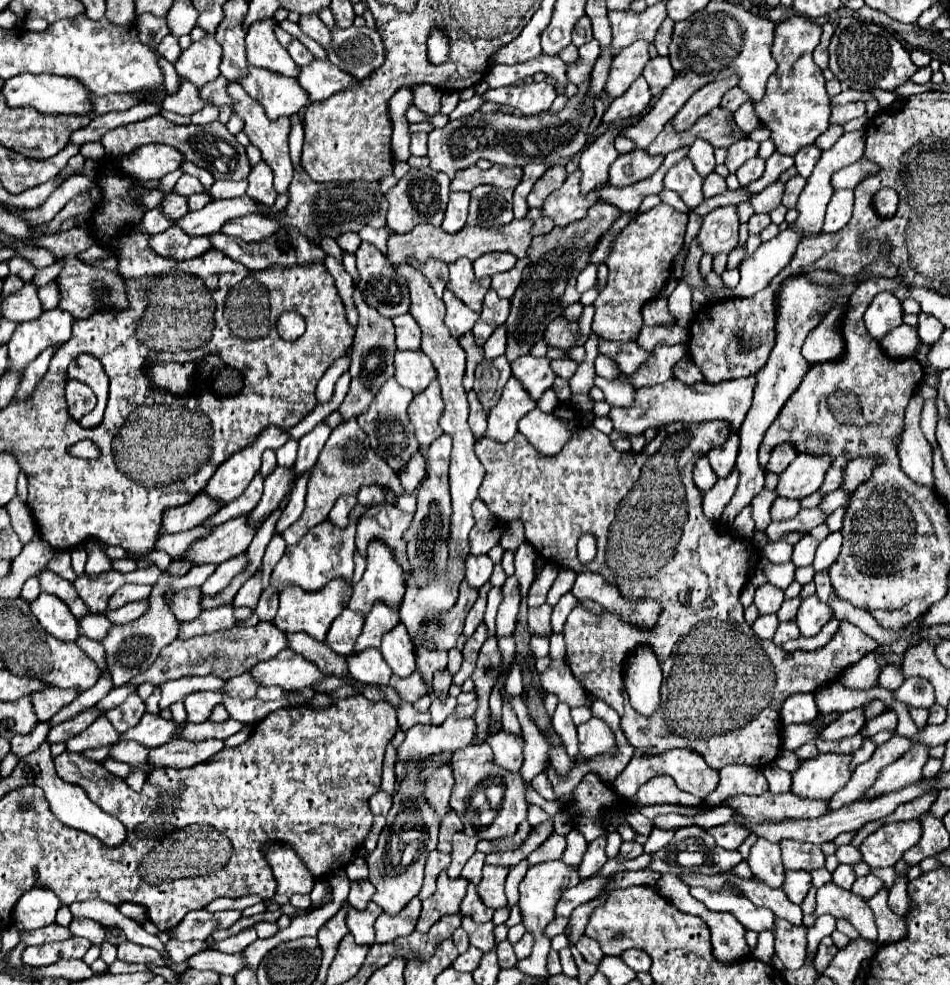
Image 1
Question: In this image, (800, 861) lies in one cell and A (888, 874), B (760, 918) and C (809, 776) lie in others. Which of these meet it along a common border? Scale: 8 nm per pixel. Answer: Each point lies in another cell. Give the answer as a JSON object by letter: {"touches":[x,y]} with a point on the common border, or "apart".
{"A":"apart","B":"apart","C":"apart"}

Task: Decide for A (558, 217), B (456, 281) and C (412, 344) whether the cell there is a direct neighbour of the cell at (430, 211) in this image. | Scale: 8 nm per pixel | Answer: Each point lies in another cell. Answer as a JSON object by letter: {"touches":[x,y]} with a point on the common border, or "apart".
{"A":"apart","B":"apart","C":"apart"}

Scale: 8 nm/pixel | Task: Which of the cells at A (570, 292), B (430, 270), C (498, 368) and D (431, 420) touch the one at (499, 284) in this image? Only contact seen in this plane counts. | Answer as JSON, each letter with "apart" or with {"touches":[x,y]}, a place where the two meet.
{"A":{"touches":[521,277]},"B":"apart","C":"apart","D":"apart"}

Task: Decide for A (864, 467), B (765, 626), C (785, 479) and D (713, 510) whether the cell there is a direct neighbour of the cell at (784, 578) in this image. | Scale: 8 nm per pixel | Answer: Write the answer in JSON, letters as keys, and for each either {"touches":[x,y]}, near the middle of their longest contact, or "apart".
{"A":"apart","B":"apart","C":"apart","D":"apart"}

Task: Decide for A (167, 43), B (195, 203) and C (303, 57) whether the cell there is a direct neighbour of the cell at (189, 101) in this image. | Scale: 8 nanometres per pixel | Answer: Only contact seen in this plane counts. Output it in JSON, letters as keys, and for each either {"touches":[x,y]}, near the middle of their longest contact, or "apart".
{"A":"apart","B":"apart","C":"apart"}

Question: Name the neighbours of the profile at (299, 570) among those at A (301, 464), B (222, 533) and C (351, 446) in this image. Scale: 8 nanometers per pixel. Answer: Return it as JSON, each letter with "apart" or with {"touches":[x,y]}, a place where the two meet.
{"A":"apart","B":"apart","C":{"touches":[306,532]}}

